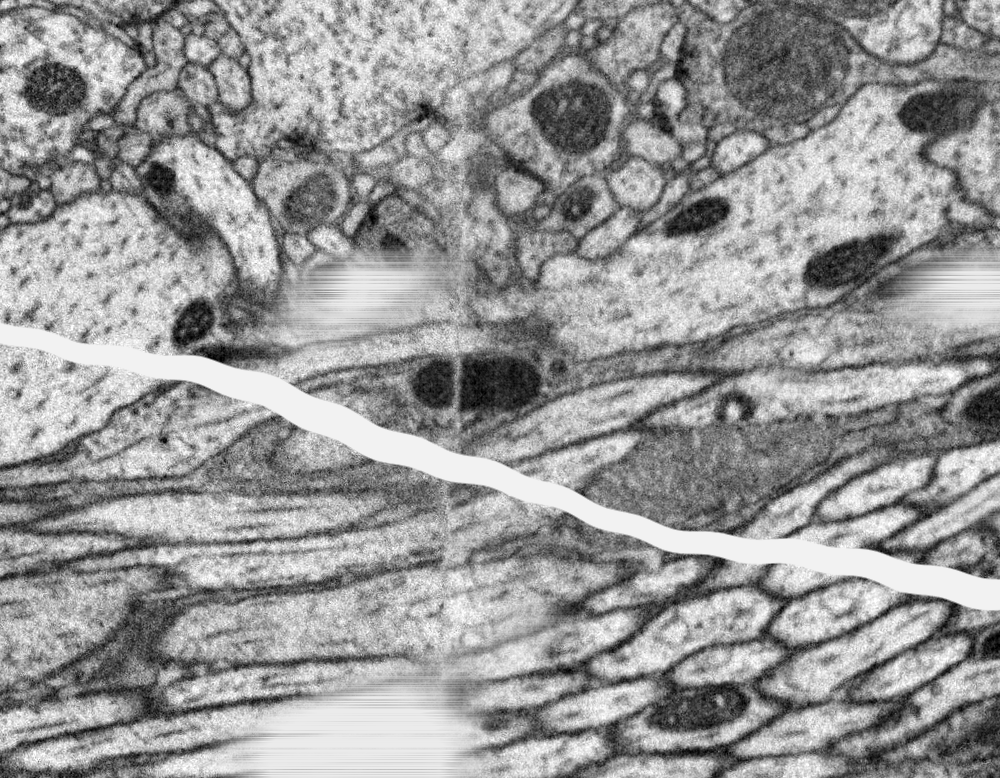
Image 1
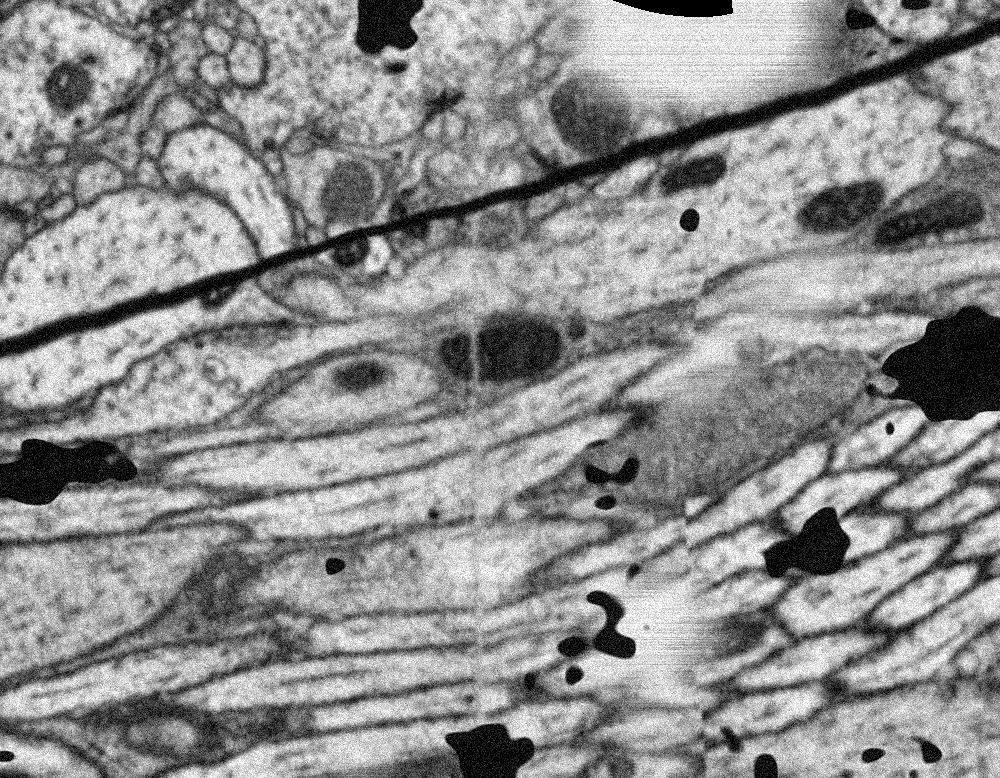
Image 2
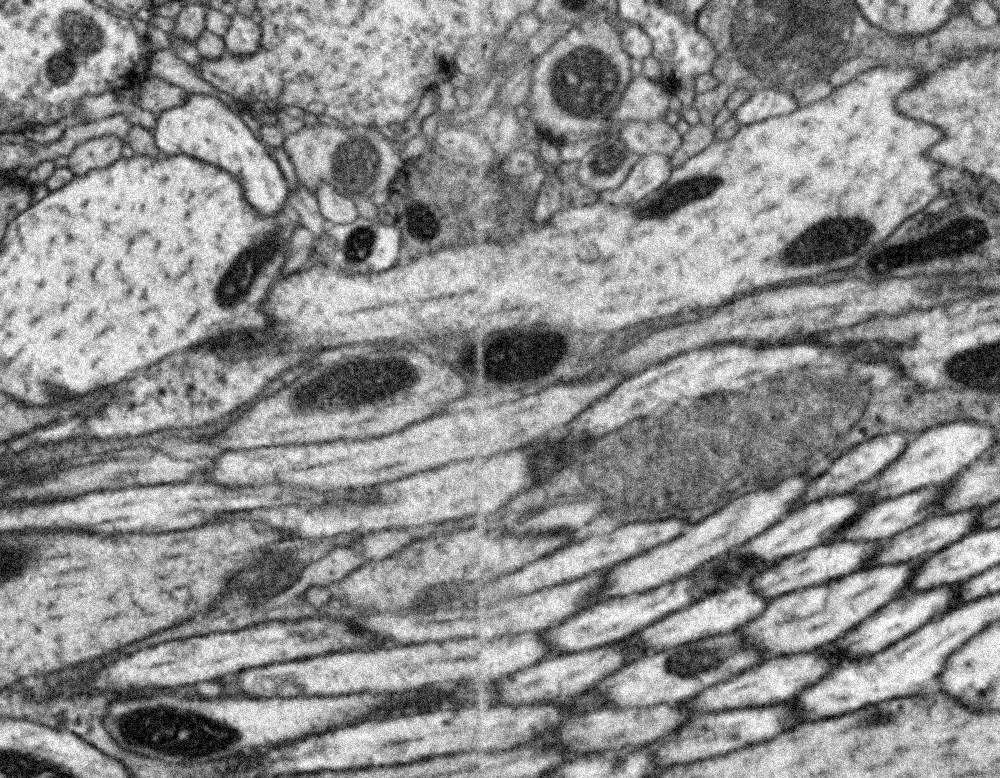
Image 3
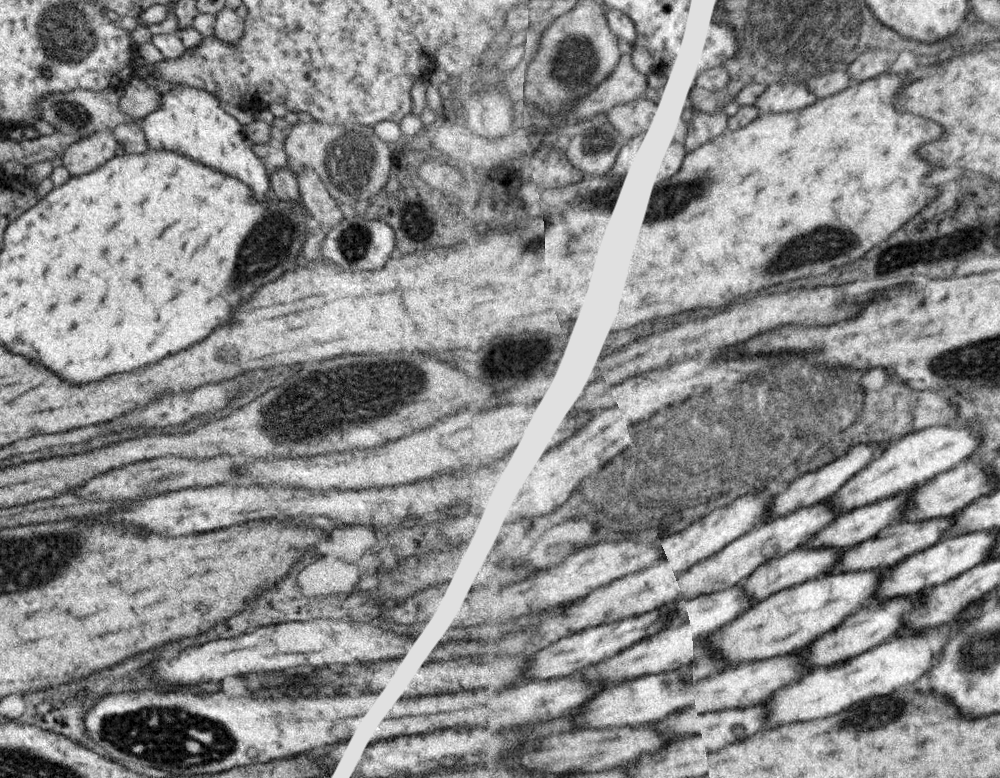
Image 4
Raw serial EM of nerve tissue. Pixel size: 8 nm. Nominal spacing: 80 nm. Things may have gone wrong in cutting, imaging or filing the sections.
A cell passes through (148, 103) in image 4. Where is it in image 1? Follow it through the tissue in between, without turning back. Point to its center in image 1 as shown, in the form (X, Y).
(166, 115)

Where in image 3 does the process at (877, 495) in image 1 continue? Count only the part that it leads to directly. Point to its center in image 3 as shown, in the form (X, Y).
(871, 459)

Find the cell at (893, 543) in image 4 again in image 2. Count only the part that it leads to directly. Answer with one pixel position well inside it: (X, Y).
(974, 501)

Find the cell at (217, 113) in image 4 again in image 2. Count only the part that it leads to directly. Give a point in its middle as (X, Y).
(202, 156)

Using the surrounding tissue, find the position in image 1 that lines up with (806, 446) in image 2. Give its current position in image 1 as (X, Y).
(780, 502)

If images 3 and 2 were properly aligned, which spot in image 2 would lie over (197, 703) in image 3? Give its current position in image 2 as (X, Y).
(195, 707)

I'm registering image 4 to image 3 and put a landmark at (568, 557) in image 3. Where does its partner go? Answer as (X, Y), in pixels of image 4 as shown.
(580, 572)

